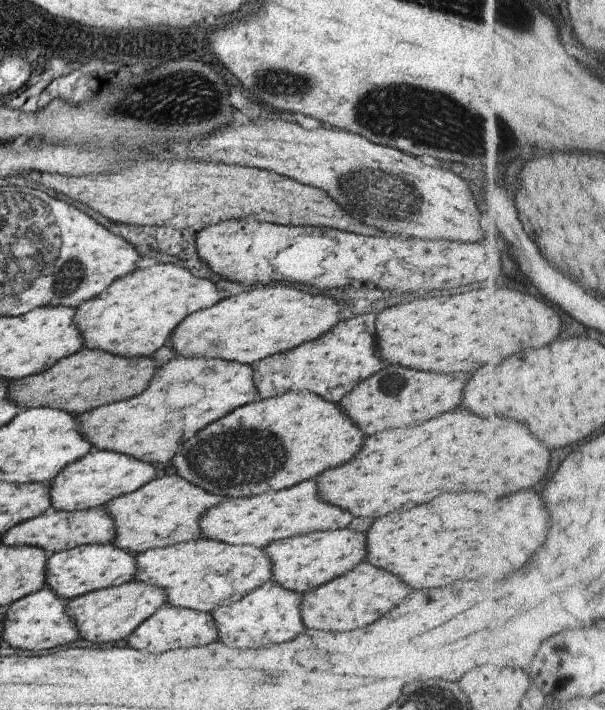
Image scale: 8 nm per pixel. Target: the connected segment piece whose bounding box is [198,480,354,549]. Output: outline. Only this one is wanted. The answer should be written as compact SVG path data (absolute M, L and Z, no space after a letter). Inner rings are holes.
M306 480L300 482L290 488L280 491L266 491L259 495L252 495L246 498L221 497L220 502L212 508L208 508L204 512L204 516L200 518L200 536L201 538L209 538L231 545L252 546L252 548L264 549L270 543L290 538L296 535L316 531L332 531L343 529L352 522L352 514L344 512L332 504L326 504L320 500L318 496L318 486L316 480Z

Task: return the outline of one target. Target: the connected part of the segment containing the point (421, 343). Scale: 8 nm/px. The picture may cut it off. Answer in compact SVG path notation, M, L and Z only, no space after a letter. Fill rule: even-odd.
M482 284L482 288L467 287L466 292L440 292L440 296L386 308L375 324L377 351L392 364L416 370L470 374L484 364L502 364L512 354L556 342L564 330L562 314L550 302L512 288L510 284L484 288Z

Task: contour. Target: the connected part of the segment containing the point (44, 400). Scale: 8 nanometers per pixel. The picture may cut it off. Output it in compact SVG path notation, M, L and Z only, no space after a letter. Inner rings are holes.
M82 347L78 352L57 360L50 368L20 380L9 381L8 398L23 409L50 407L80 415L108 403L142 394L156 372L152 357L123 357L105 350ZM138 382L138 392L136 392Z

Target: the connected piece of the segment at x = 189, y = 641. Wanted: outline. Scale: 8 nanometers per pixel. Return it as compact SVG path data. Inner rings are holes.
M168 602L153 612L152 616L139 624L138 628L128 636L130 648L154 652L154 654L176 650L176 648L196 648L216 640L218 640L218 629L211 613L175 607Z

